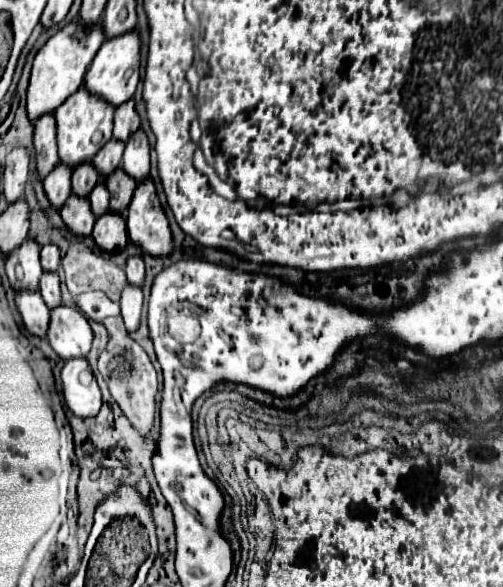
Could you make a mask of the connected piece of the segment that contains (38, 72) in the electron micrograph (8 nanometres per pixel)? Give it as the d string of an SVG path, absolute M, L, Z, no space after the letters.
M77 16L43 44L43 48L37 52L33 60L33 70L31 70L29 90L27 90L27 114L31 120L37 120L45 112L57 110L57 106L63 104L65 98L69 98L81 86L85 72L89 70L89 64L103 42L105 42L105 32L101 32L101 28L93 28L93 32L85 32Z

